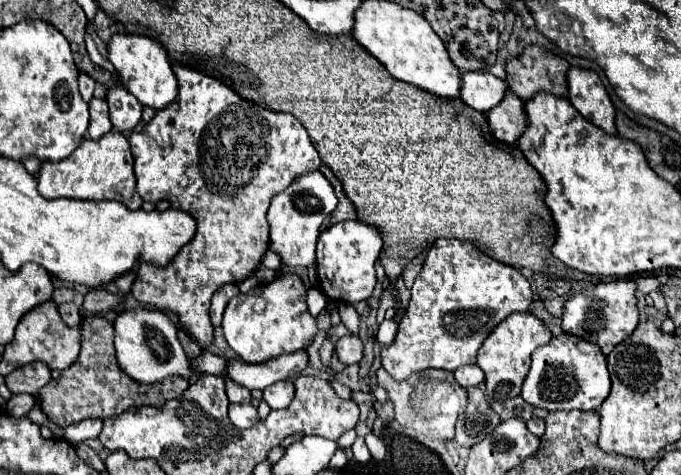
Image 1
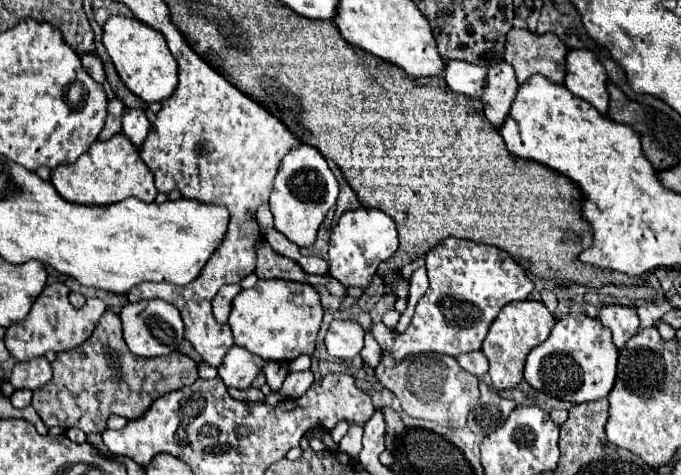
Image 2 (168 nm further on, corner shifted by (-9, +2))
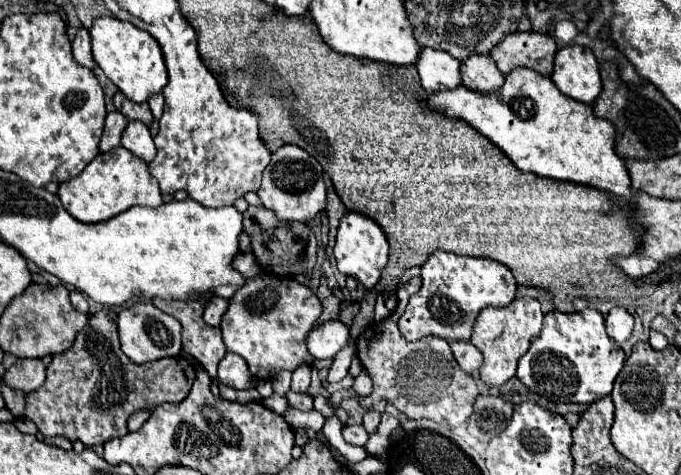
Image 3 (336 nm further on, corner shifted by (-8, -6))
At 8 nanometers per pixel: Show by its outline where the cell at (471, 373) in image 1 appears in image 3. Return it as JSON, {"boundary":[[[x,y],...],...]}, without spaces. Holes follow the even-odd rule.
{"boundary":[[[457,340],[455,344],[451,344],[451,352],[453,352],[455,360],[459,362],[459,366],[461,366],[465,372],[469,372],[469,374],[477,372],[479,366],[481,366],[481,362],[483,362],[481,352],[479,352],[471,342],[461,342],[461,340]]]}

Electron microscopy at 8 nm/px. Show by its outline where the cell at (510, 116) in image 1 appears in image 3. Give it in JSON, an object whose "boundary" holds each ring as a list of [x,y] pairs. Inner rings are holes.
{"boundary":[[[469,56],[469,60],[461,62],[461,76],[467,88],[479,92],[493,92],[503,84],[503,74],[491,56]]]}

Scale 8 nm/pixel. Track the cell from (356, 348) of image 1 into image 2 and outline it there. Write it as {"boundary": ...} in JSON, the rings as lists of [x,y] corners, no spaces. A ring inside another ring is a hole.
{"boundary":[[[334,320],[326,334],[326,350],[330,356],[346,360],[360,354],[364,348],[364,330],[352,320]]]}

